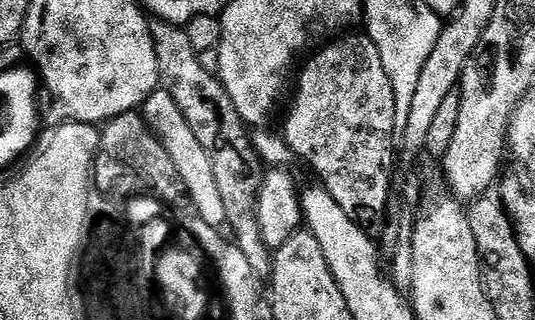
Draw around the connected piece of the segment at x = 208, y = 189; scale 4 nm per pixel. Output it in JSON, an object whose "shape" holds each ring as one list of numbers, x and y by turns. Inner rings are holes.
{"shape":[[149,99,142,106,145,123,152,129,152,134,166,147,170,159,174,159,174,167,178,167,178,175,188,191,188,201,196,208,195,216,202,223,220,229,226,222,226,206,222,204,222,195,218,191,218,183,214,180,214,167,210,167,210,155,198,143,194,131,190,131,190,123,186,123,186,115,178,111,178,103,167,99]]}

